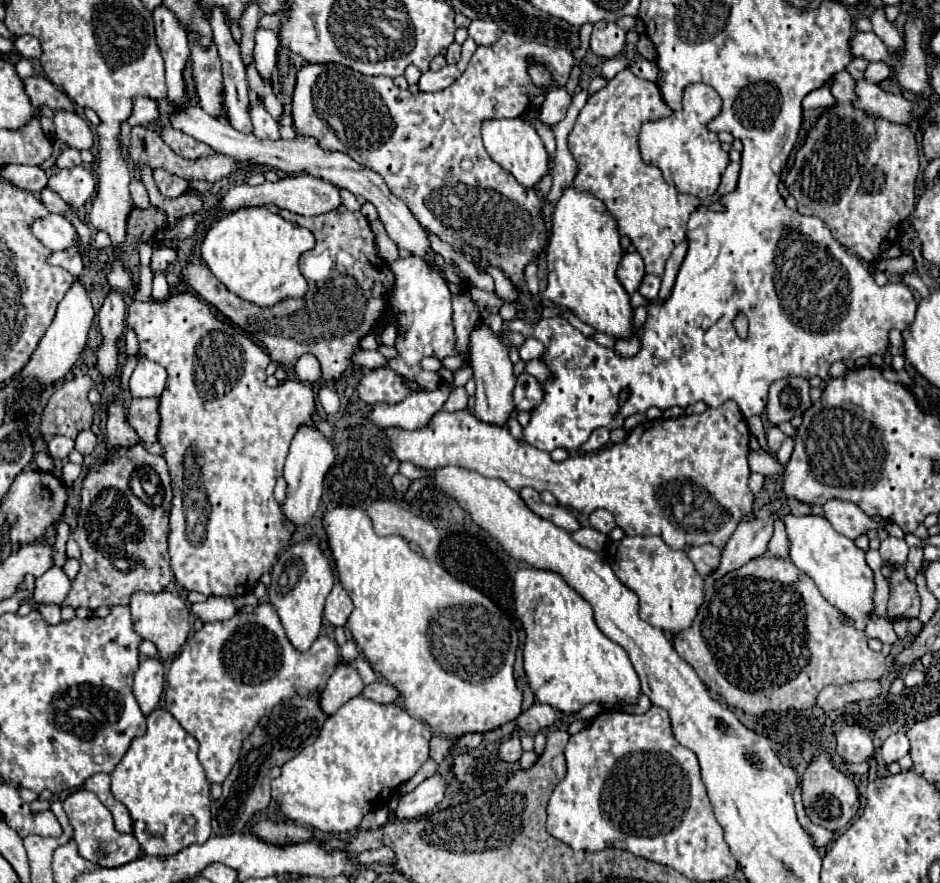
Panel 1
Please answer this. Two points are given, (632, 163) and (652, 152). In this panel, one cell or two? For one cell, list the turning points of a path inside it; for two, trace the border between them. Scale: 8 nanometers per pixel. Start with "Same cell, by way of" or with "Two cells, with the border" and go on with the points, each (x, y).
Two cells, with the border (668, 116), (664, 119), (646, 122), (641, 127), (639, 147), (643, 161), (656, 165), (661, 169), (663, 177), (668, 182), (674, 184), (674, 186)

